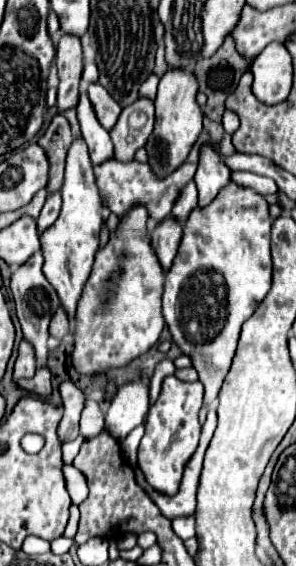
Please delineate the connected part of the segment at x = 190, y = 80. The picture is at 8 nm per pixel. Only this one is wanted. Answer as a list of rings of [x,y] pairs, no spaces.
[[[171,67],[159,81],[157,97],[155,97],[155,131],[151,133],[147,141],[147,153],[149,153],[149,165],[159,177],[169,175],[175,171],[177,165],[181,165],[193,143],[197,141],[203,125],[203,113],[197,105],[197,91],[199,91],[199,79],[193,75],[191,69]]]

